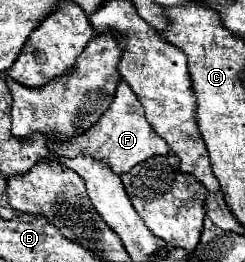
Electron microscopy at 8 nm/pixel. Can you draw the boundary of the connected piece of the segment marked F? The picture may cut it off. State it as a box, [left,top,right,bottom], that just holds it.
[50,82,168,176]

